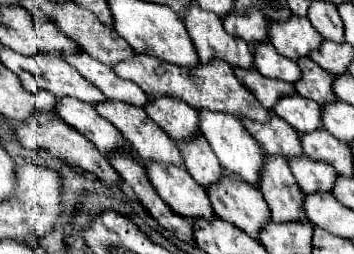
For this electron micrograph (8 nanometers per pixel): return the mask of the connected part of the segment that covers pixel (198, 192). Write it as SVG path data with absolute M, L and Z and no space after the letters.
M145 162L145 168L153 188L171 206L173 212L185 218L213 218L213 208L205 188L201 188L201 184L197 184L185 168L149 162Z

